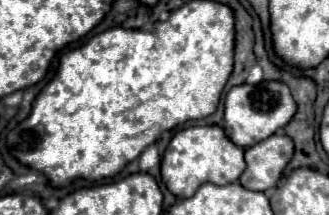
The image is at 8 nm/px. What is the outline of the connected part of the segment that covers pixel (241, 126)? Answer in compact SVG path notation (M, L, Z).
M261 82L257 86L241 84L241 86L231 88L225 96L223 130L233 144L237 144L241 148L255 146L263 138L269 138L277 130L285 128L285 124L293 118L295 110L297 110L297 104L295 104L289 88L283 82Z

